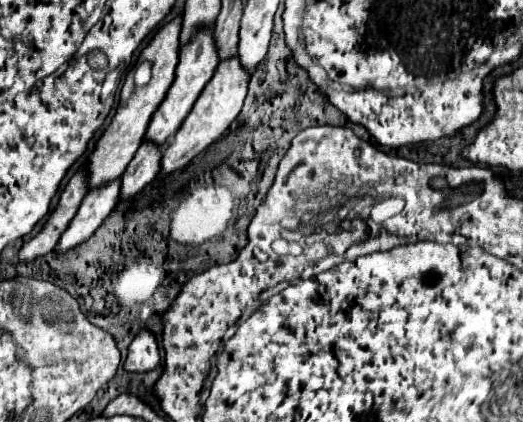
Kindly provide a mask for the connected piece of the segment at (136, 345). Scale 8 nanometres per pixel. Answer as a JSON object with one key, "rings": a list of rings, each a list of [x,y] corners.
{"rings":[[[142,330],[128,346],[128,358],[124,362],[126,372],[148,372],[160,364],[158,344],[152,332]]]}

